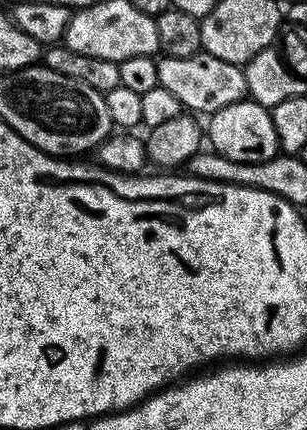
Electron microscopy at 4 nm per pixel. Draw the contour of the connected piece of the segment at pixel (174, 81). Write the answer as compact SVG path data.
M204 52L195 56L161 56L157 58L157 67L158 86L167 88L182 108L197 116L208 116L219 108L227 108L227 104L246 101L249 92L244 69L227 60L219 60L219 56Z

